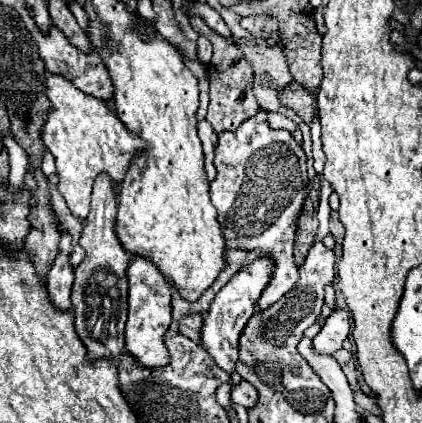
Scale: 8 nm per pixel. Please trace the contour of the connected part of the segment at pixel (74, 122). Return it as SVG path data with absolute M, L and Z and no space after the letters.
M47 72L45 86L53 108L47 112L47 120L41 128L41 138L47 150L55 156L59 178L57 188L67 200L73 216L83 222L91 210L91 188L97 174L107 172L115 184L121 182L133 152L141 148L141 140L117 118L105 100L85 94L65 76Z

